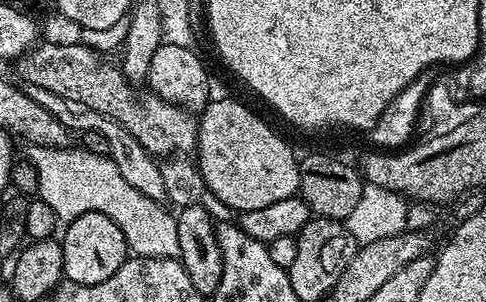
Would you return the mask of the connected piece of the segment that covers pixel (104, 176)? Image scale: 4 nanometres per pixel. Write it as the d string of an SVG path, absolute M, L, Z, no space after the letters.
M35 146L29 152L30 162L34 165L34 174L38 177L37 193L56 212L59 220L69 220L84 216L84 212L100 212L124 232L127 251L140 258L178 258L180 252L180 239L176 237L176 217L169 214L163 203L144 196L144 192L136 192L124 176L120 176L120 168L108 156L102 158L90 150L74 150L61 146Z

